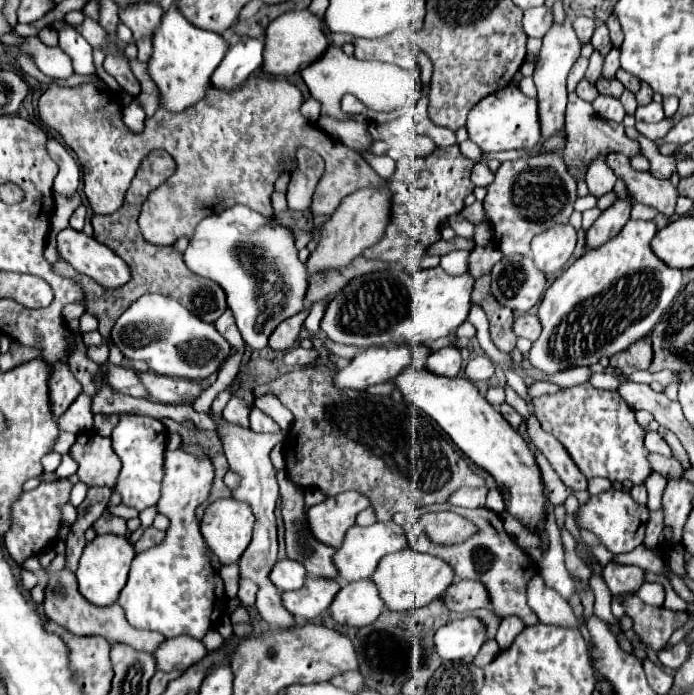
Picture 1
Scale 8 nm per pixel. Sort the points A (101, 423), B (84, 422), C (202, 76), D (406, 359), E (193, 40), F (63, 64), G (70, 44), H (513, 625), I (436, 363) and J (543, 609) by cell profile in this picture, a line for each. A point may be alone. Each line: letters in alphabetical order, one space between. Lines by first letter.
A
B
C E
D
F
G
H
I
J

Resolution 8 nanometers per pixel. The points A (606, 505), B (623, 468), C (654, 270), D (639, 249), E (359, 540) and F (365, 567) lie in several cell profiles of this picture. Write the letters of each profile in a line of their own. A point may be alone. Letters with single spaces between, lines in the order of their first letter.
A
B
C D
E F

